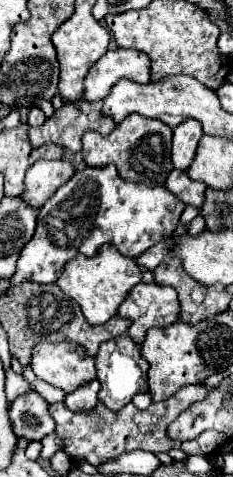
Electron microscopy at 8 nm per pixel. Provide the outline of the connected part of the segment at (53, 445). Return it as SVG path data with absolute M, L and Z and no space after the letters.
M52 432L52 434L48 434L48 436L42 440L42 446L44 446L44 448L42 448L42 454L40 454L40 456L42 456L42 458L52 458L58 450L64 448L64 442L62 442L62 438L60 438L58 434Z

